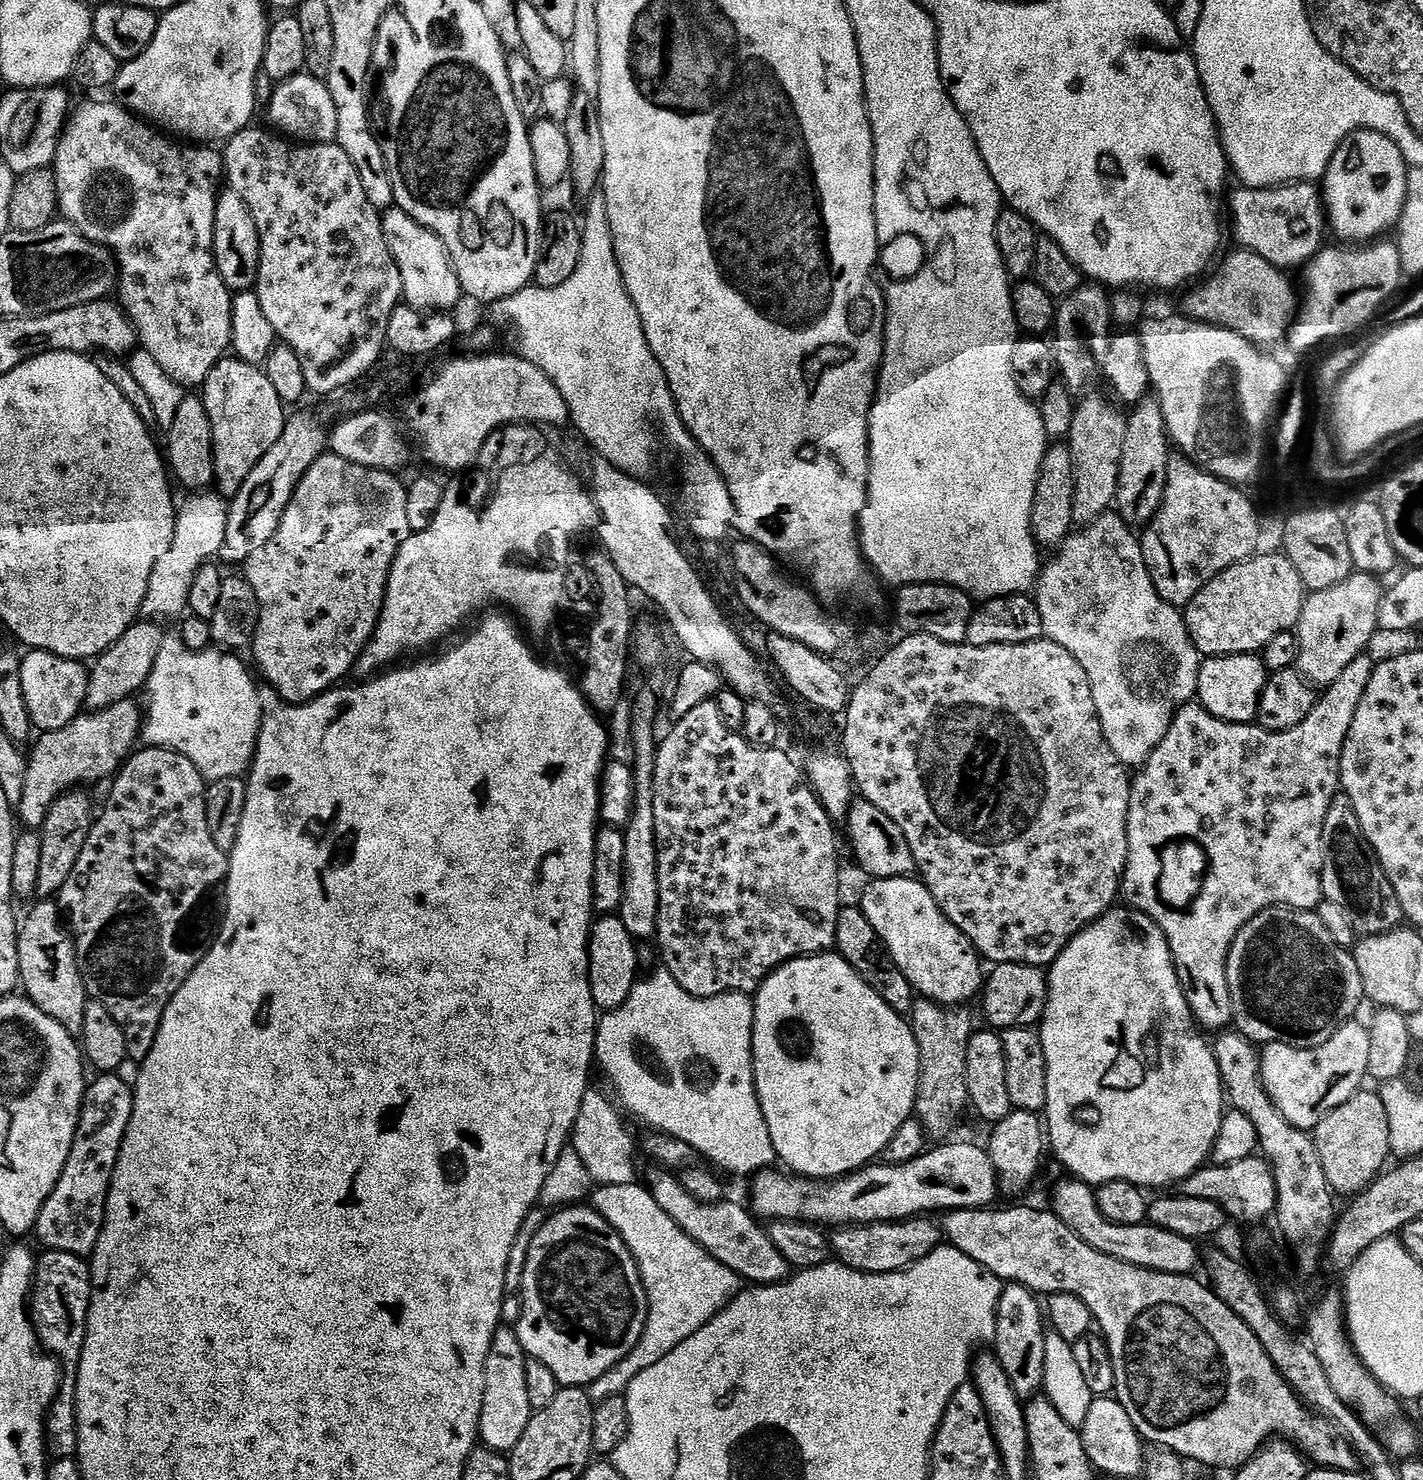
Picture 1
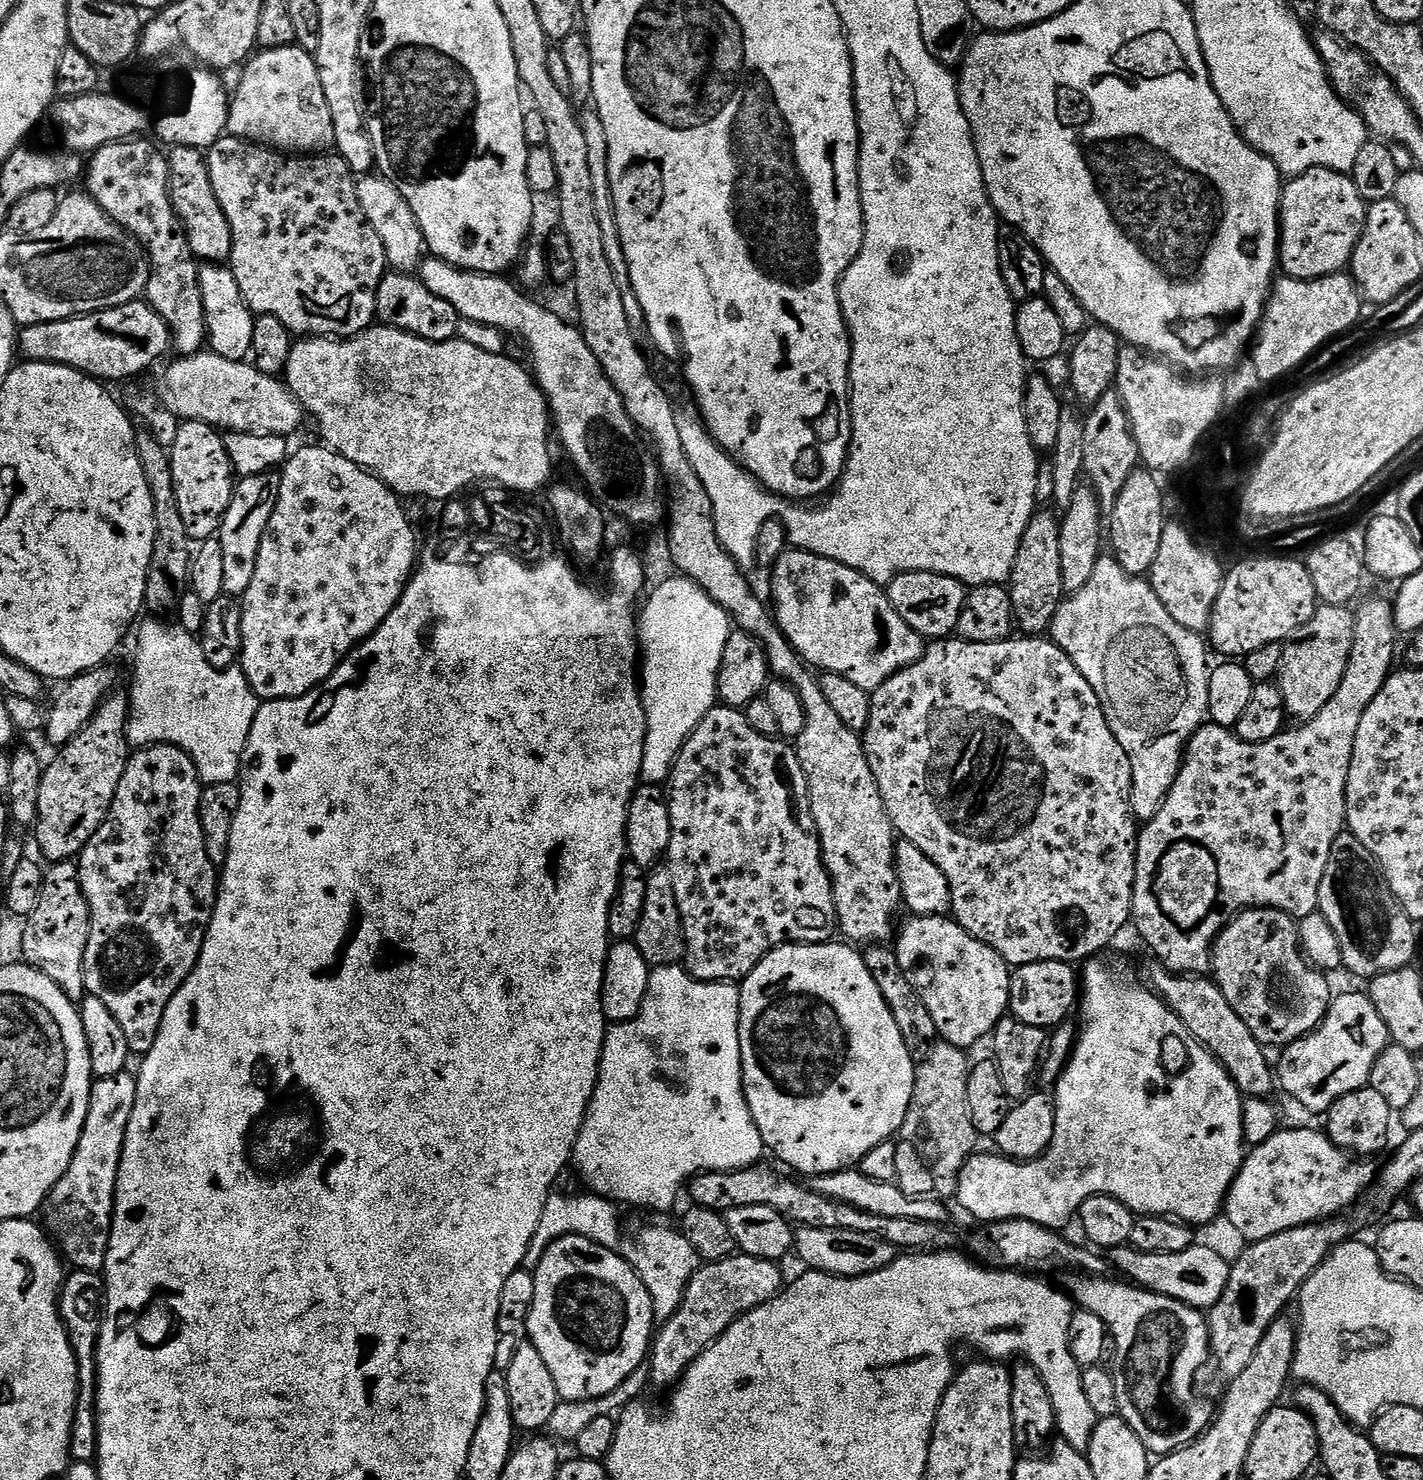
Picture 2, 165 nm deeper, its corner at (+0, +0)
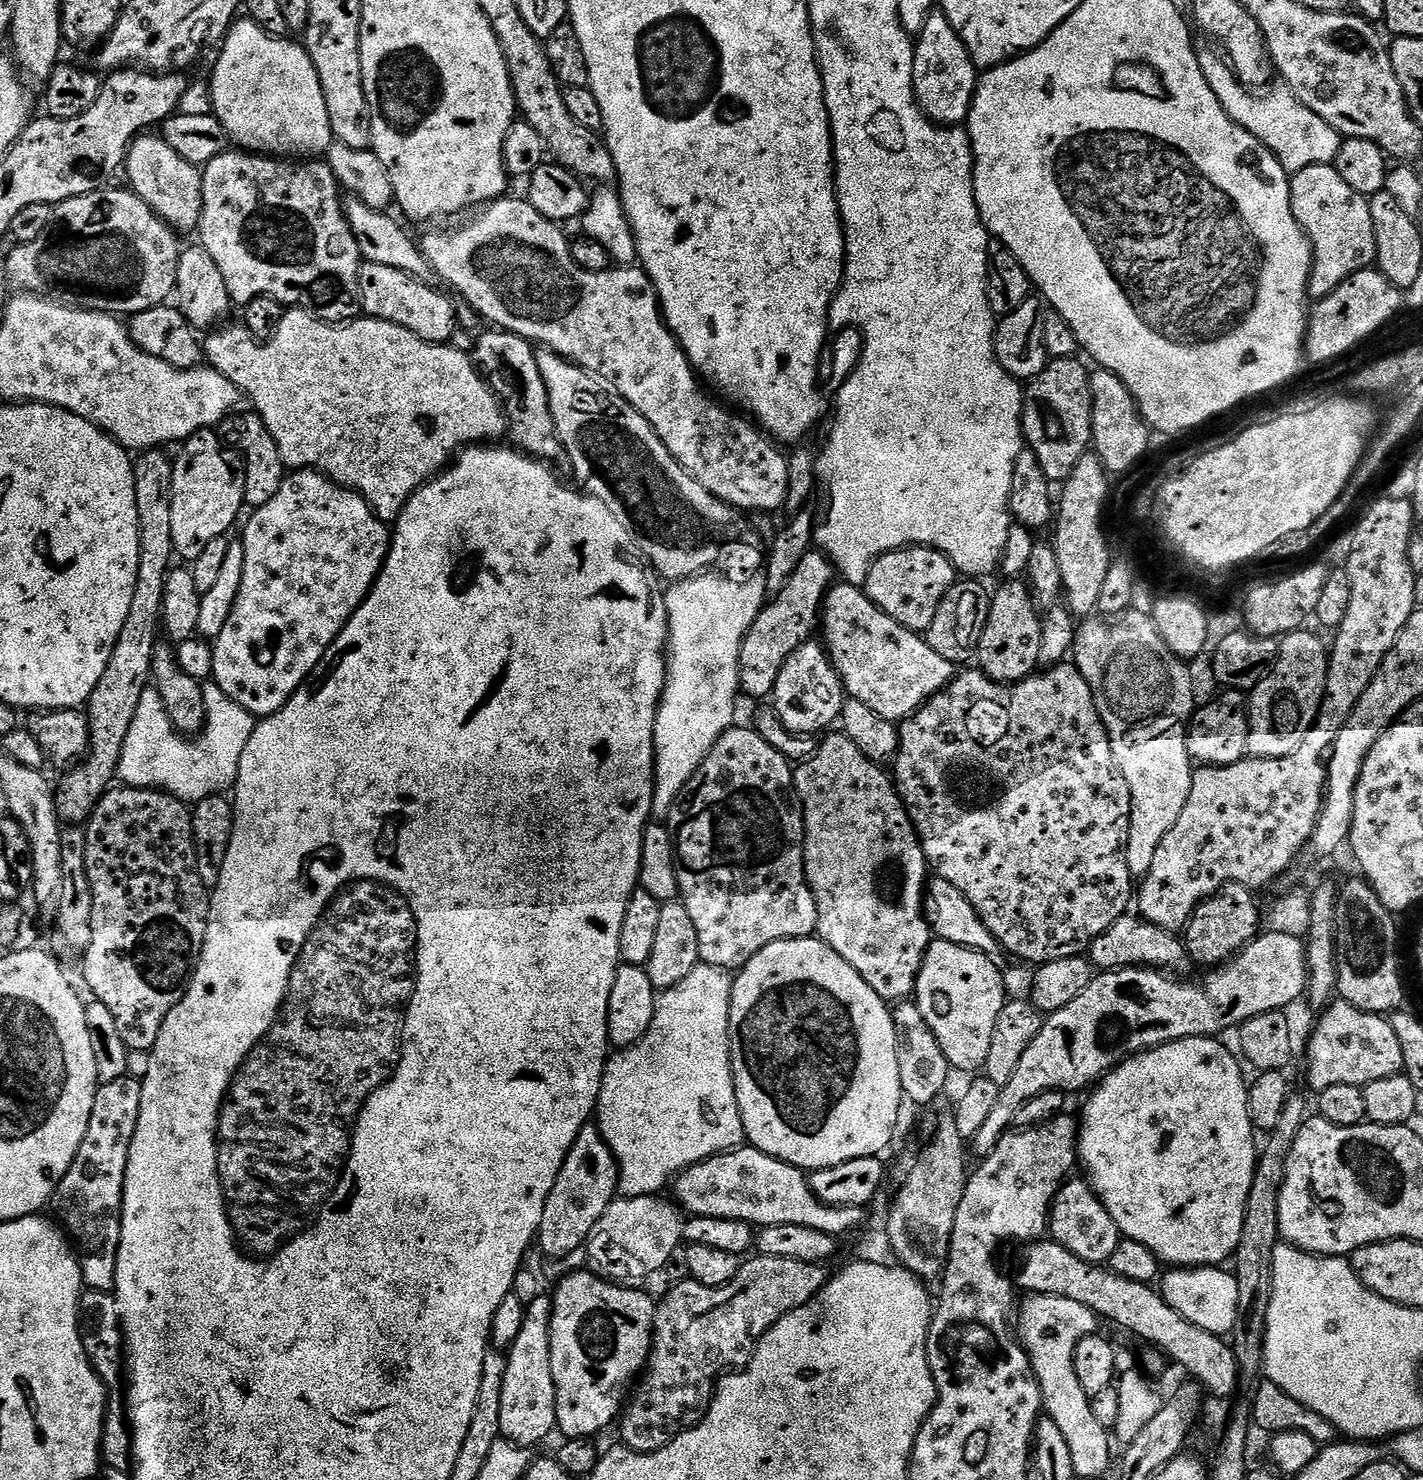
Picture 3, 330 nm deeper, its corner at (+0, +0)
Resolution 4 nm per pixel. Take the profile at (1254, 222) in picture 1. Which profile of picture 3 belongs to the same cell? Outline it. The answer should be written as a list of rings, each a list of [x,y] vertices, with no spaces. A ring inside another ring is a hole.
[[[1332,164],[1306,166],[1295,173],[1291,181],[1290,202],[1294,218],[1312,244],[1312,277],[1308,280],[1308,293],[1313,301],[1317,301],[1338,290],[1338,286],[1354,274],[1376,264],[1376,227],[1370,214],[1369,197],[1358,194]]]

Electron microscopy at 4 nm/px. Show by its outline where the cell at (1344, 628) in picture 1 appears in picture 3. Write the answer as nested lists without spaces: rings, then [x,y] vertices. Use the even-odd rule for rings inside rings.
[[[1309,630],[1288,633],[1280,640],[1280,653],[1274,670],[1252,689],[1252,706],[1247,707],[1248,751],[1255,759],[1286,758],[1306,742],[1306,734],[1316,726],[1324,691],[1328,685],[1330,648]]]

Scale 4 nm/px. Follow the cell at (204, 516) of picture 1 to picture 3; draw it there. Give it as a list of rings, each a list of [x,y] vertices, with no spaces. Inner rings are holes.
[[[215,682],[204,684],[204,697],[204,731],[195,738],[189,738],[172,725],[170,714],[156,688],[146,688],[122,750],[118,773],[121,785],[158,788],[189,806],[207,796],[227,793],[235,785],[242,766],[242,753],[246,750],[246,742],[250,742],[250,734],[254,734],[257,717],[238,706],[238,702],[229,698]]]

